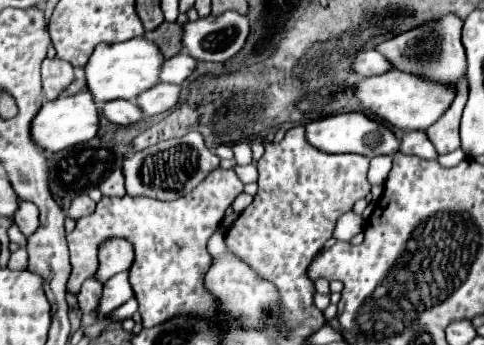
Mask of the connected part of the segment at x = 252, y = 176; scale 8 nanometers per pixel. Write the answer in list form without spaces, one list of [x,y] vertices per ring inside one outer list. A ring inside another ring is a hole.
[[[237,165],[237,167],[235,167],[235,173],[237,173],[237,177],[239,177],[243,183],[253,183],[253,181],[257,181],[257,167],[255,167],[255,165],[247,165],[247,167]]]

